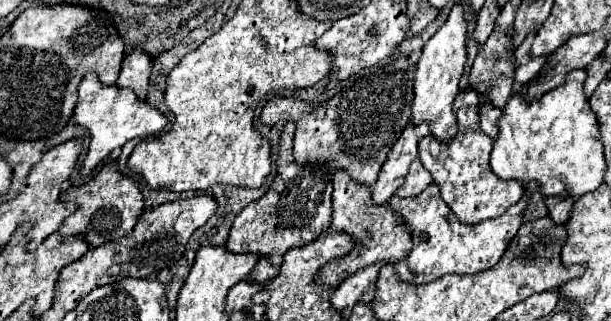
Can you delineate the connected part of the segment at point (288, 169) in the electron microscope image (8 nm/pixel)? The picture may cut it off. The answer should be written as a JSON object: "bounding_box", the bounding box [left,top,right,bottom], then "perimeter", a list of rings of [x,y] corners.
{"bounding_box":[224,124,332,284],"perimeter":[[[286,124],[280,134],[280,148],[276,156],[278,170],[272,186],[260,200],[248,204],[240,214],[236,214],[224,244],[228,252],[252,252],[258,256],[258,262],[248,276],[248,280],[254,280],[252,284],[266,284],[276,278],[284,254],[290,248],[314,242],[330,224],[332,172],[322,170],[324,166],[320,164],[312,164],[310,170],[306,170],[306,166],[296,166],[292,160],[292,136],[294,124]]]}

